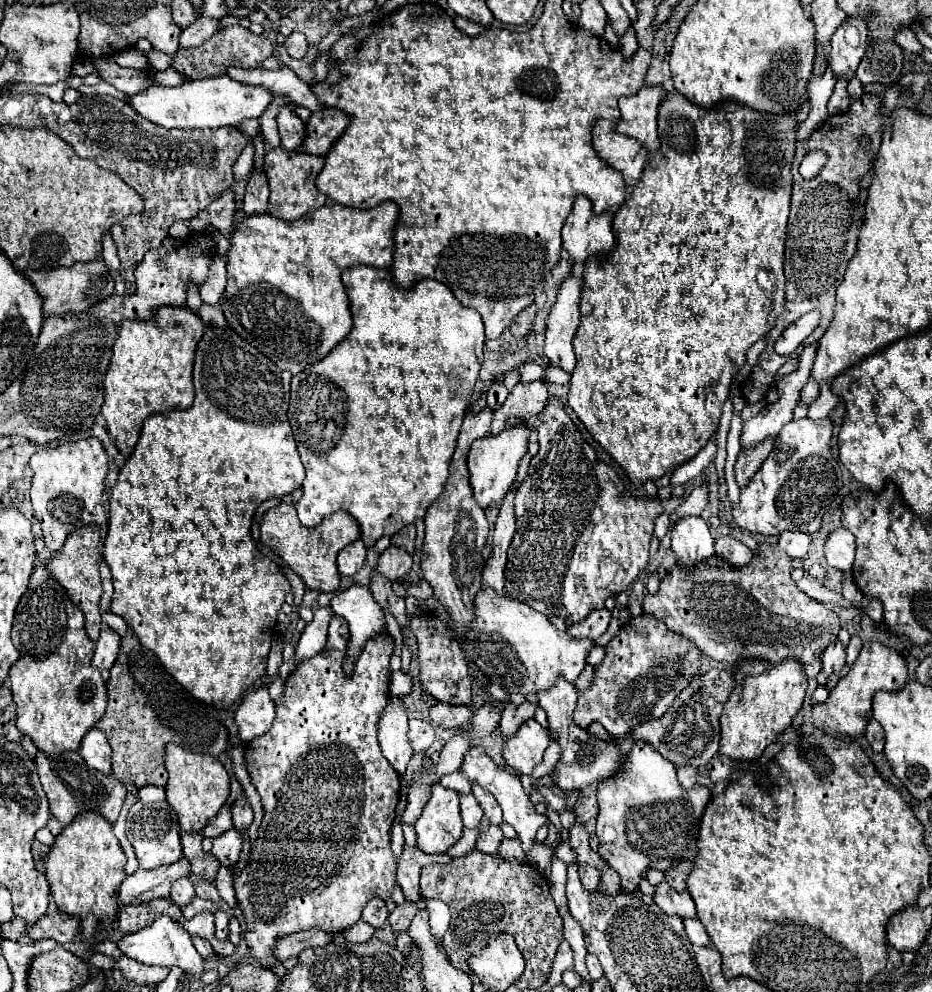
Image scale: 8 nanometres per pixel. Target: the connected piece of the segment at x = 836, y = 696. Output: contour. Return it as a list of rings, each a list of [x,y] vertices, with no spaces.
[[[868,641],[862,645],[862,651],[858,655],[858,659],[854,661],[854,665],[850,667],[850,671],[846,673],[846,677],[842,677],[836,687],[830,691],[830,697],[826,703],[820,703],[812,709],[812,721],[818,729],[832,729],[836,735],[846,735],[846,737],[854,737],[864,733],[866,729],[866,713],[872,709],[872,697],[876,691],[898,691],[904,687],[908,677],[908,669],[906,669],[906,661],[904,657],[878,643],[878,641]]]

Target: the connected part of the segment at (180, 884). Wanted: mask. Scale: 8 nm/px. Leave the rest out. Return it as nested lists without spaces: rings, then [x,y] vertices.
[[[186,877],[174,881],[174,885],[172,885],[172,889],[170,889],[170,899],[172,899],[176,905],[188,905],[194,895],[196,895],[196,893],[194,893],[194,885],[192,885]]]

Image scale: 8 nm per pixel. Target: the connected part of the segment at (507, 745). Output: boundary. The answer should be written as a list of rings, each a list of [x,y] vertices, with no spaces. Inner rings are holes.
[[[536,719],[522,723],[514,737],[502,743],[502,757],[506,765],[520,771],[522,775],[532,775],[536,763],[542,763],[542,755],[550,745],[550,733]]]

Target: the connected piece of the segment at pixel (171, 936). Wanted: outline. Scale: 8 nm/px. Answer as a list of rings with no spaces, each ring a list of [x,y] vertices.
[[[158,917],[146,929],[140,929],[136,933],[116,939],[116,945],[122,951],[122,955],[126,955],[138,963],[144,963],[144,965],[158,965],[158,967],[168,967],[168,969],[180,967],[184,973],[198,973],[198,975],[204,971],[204,959],[194,949],[188,932],[180,923],[176,923],[170,917]]]

